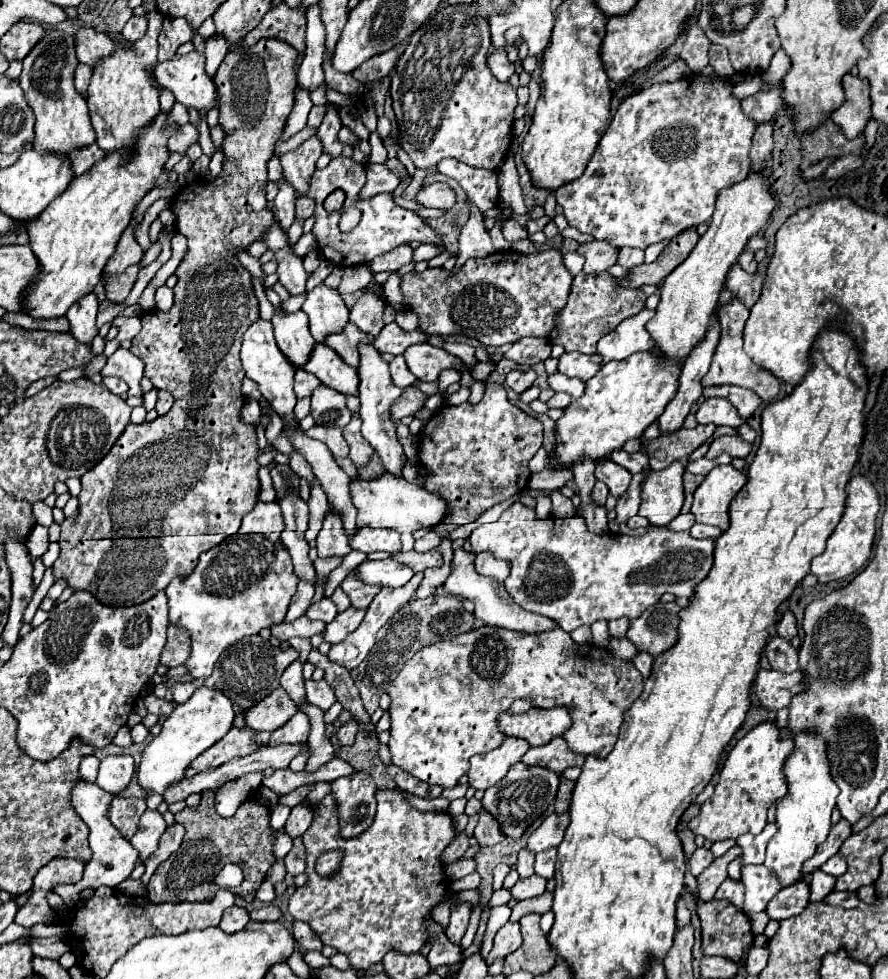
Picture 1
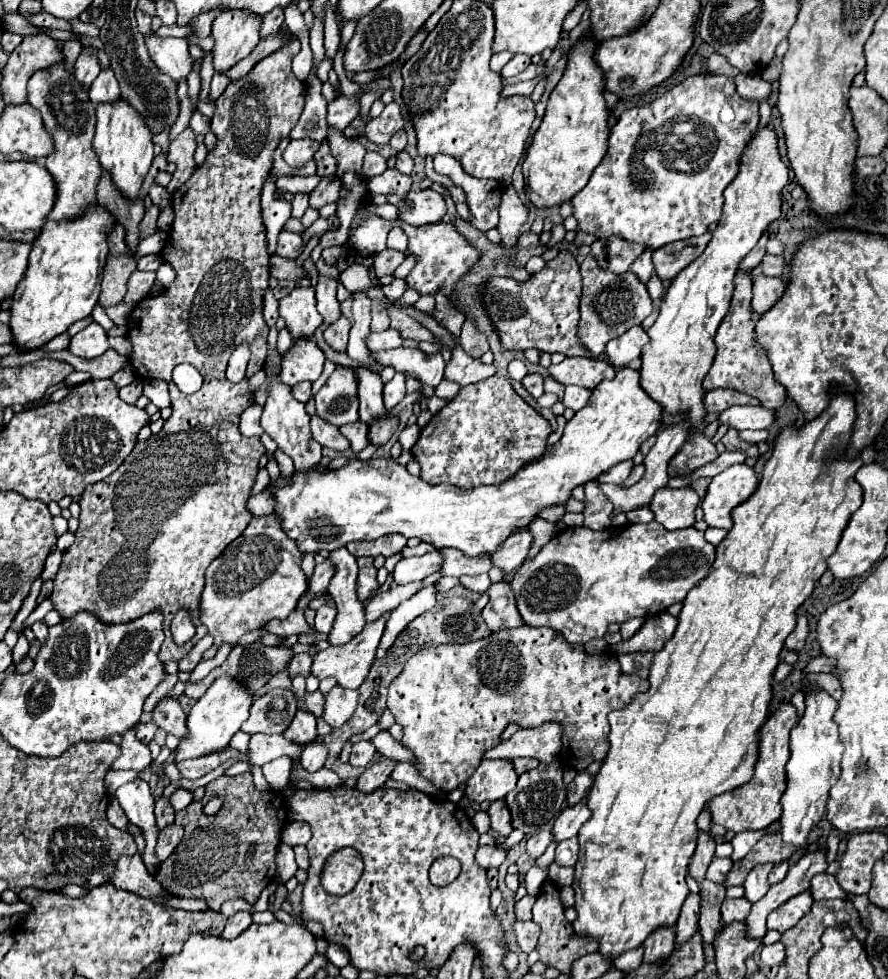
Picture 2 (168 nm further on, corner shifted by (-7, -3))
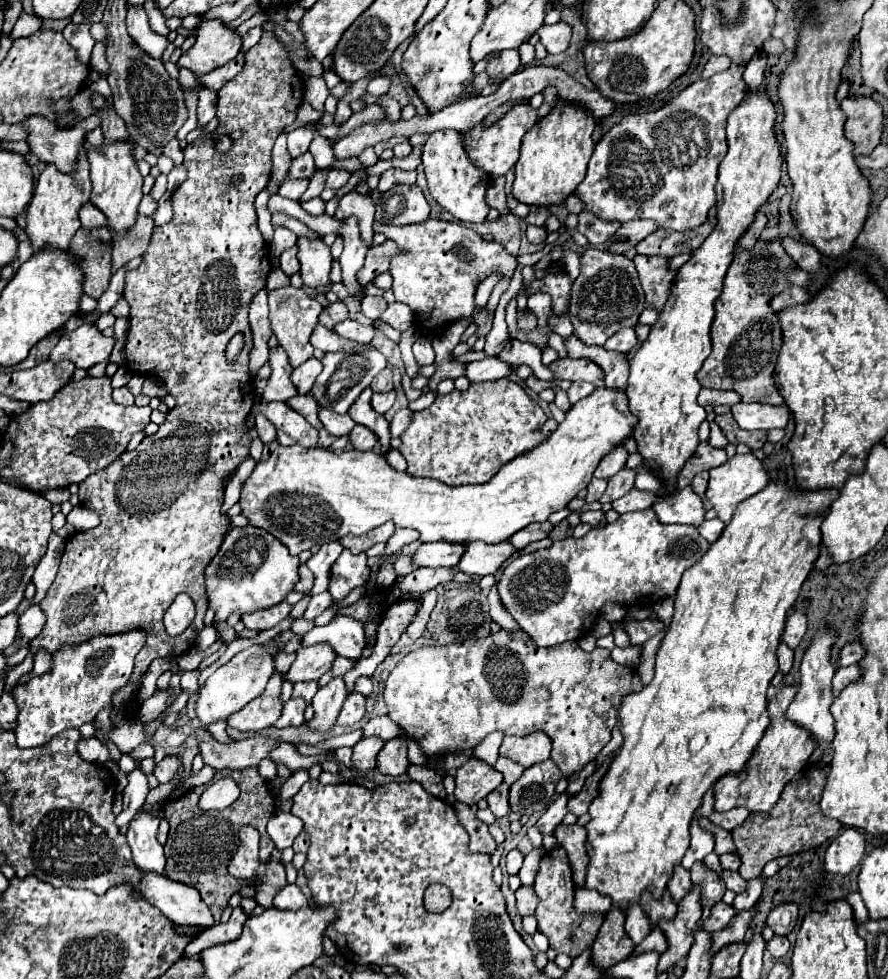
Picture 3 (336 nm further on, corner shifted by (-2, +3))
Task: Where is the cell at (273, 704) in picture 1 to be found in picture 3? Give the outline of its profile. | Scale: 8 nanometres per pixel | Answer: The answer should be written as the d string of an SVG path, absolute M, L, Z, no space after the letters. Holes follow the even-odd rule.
M275 673L265 691L255 701L251 701L251 705L245 705L239 709L239 713L233 713L227 723L241 731L261 731L271 727L283 709L283 703L279 699L281 683L281 675Z

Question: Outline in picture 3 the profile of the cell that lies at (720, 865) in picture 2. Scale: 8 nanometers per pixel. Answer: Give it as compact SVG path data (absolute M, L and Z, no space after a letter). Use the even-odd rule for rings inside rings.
M725 871L723 873L723 881L727 885L727 889L735 891L737 895L743 893L743 889L747 889L747 881L743 877L739 877L739 873L731 873L731 871Z

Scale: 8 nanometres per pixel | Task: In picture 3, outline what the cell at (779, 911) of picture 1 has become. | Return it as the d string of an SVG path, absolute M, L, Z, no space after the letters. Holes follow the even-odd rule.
M783 903L777 905L769 917L767 917L767 927L775 931L775 935L789 935L793 927L797 925L799 919L799 909L795 903Z

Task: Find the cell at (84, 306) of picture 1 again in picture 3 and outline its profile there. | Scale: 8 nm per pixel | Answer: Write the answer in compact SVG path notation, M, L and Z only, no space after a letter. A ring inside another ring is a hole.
M81 325L75 331L65 333L53 347L49 359L53 363L71 361L81 369L89 369L101 361L107 361L115 345L113 337L106 337L95 325Z

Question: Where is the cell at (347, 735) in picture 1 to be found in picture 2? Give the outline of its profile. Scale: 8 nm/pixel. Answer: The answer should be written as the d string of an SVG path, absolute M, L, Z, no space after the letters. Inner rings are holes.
M358 741L352 745L352 753L350 753L350 765L352 767L366 767L374 755L376 747L370 741Z

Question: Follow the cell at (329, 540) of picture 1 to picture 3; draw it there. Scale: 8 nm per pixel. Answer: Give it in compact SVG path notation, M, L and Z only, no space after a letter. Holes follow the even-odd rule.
M335 615L329 625L313 627L313 631L303 635L301 645L307 647L315 643L329 643L337 655L357 661L365 647L365 631L363 625L359 625L359 621Z

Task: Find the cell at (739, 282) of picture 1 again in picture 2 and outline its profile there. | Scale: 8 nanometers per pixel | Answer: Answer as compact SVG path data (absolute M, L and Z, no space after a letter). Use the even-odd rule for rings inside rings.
M762 273L752 275L752 283L754 283L754 295L752 295L752 309L762 315L766 313L776 301L778 297L784 293L786 283L780 277L768 277Z

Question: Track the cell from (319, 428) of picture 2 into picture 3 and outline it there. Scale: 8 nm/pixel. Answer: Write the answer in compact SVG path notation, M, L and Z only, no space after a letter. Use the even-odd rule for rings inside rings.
M295 395L295 397L291 397L291 401L287 401L287 405L291 409L295 409L297 413L301 413L313 427L321 429L321 421L317 417L319 405L317 405L317 401L311 395Z

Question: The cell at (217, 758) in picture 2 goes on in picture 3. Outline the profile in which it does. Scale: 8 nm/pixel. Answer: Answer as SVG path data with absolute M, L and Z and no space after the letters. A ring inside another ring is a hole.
M167 755L163 761L157 763L153 775L155 775L155 779L159 783L167 783L167 781L173 779L173 775L175 775L175 771L177 771L179 765L181 765L181 761L177 759L177 755Z

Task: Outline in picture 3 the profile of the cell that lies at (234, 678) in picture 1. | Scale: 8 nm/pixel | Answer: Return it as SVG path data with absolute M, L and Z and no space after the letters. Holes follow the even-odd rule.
M185 671L185 673L181 675L181 689L195 693L195 691L199 689L197 677L199 677L199 671Z

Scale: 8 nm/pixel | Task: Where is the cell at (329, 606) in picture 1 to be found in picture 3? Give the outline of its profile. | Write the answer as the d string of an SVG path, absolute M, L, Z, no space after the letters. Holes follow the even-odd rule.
M325 591L325 593L319 593L319 595L313 595L303 617L309 619L309 621L313 621L313 619L315 619L317 615L321 615L329 605L331 605L331 595L329 595L327 591Z

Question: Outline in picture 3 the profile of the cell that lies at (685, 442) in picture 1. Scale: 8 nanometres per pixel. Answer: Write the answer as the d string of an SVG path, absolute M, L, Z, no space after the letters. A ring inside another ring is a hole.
M701 443L699 449L697 449L697 453L695 453L695 457L691 457L691 459L685 463L685 467L681 469L681 473L679 473L679 477L677 477L677 487L679 487L679 489L689 487L691 481L693 481L693 477L695 477L697 473L709 471L709 469L713 469L713 467L719 467L719 465L723 465L725 461L727 461L727 455L725 455L723 449L715 449L715 447L711 447L709 443Z

